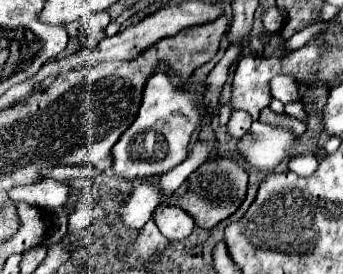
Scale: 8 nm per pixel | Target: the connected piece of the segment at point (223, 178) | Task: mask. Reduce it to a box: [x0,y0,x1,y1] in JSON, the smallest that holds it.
[161,155,249,229]

